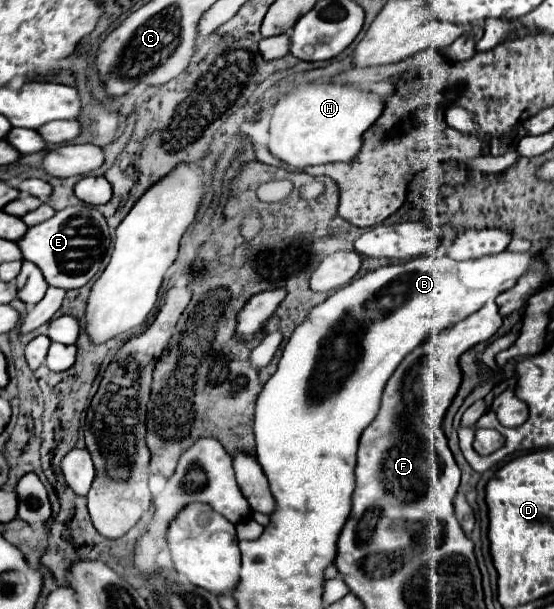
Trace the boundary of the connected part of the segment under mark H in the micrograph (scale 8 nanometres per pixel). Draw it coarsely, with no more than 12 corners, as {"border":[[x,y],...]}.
{"border":[[333,79],[273,105],[267,147],[295,169],[351,161],[385,99]]}

